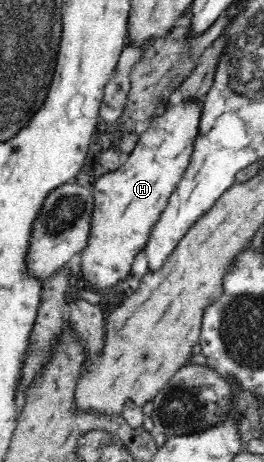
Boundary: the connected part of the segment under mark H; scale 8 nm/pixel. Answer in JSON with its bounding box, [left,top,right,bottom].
[79,99,205,289]

